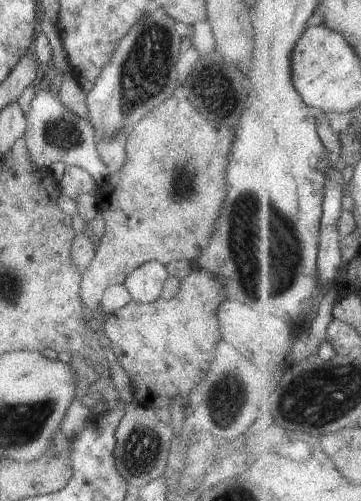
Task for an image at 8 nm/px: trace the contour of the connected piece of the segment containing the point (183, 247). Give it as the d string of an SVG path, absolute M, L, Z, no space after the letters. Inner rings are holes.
M172 95L129 130L125 159L121 169L113 175L111 193L107 191L109 180L105 182L105 187L101 184L99 189L111 201L111 205L116 203L119 207L97 207L103 213L104 232L95 244L89 267L81 273L79 295L84 309L83 321L87 327L91 325L93 312L98 307L104 288L123 284L127 275L142 263L155 260L165 266L170 261L183 259L193 264L203 253L215 229L215 219L225 197L225 169L231 141L233 133L227 127L207 121L191 107L189 101Z

